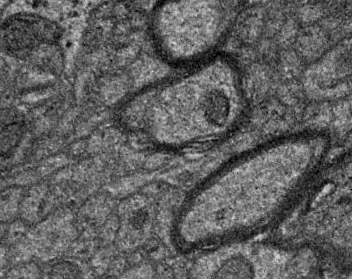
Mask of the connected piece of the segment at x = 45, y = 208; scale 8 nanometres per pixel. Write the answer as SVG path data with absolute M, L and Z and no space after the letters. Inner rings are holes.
M43 181L26 189L19 208L19 218L28 226L33 226L43 221L56 209L54 195Z

